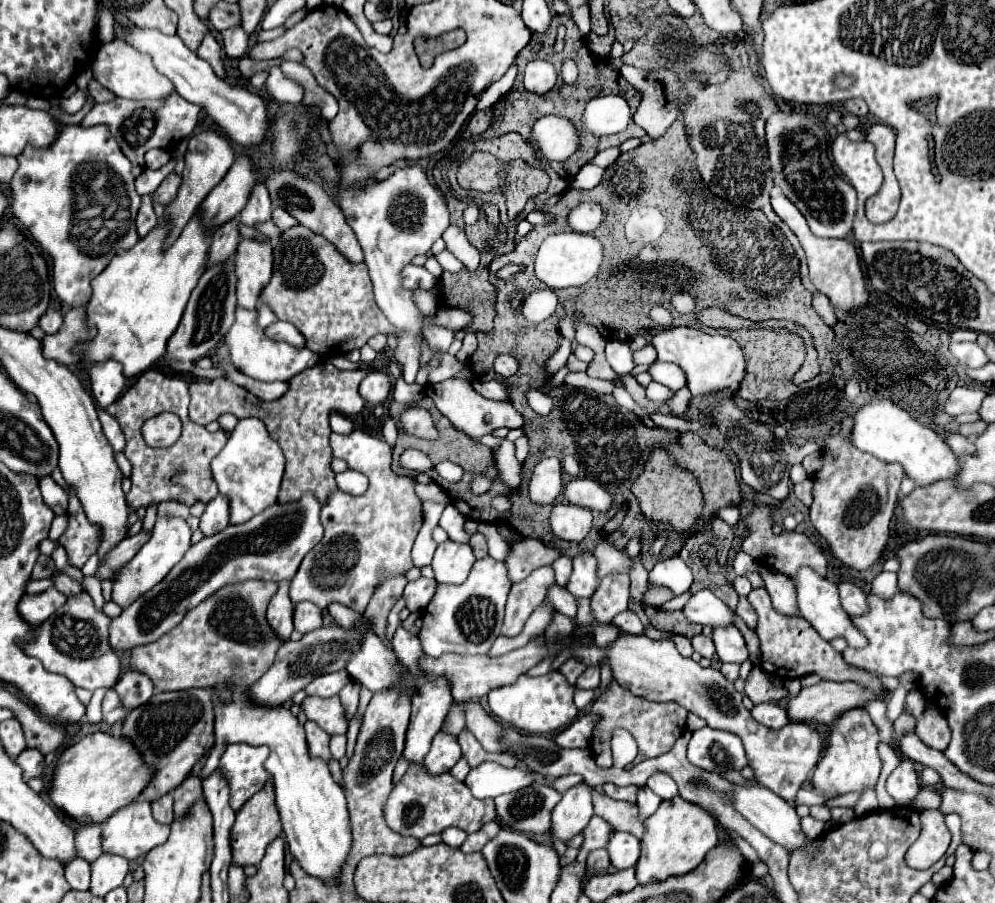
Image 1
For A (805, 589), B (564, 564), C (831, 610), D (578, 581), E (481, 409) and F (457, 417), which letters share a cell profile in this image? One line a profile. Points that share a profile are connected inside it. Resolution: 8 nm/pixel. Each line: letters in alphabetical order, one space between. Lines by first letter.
A C
B
D
E F

